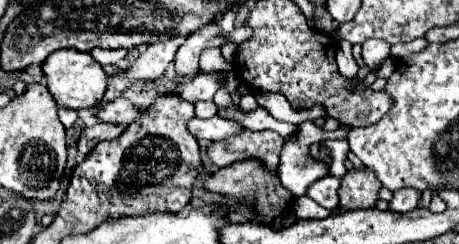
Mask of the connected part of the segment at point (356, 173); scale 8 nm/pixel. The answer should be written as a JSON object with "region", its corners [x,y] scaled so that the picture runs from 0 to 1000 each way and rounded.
{"region":[[[769,689],[743,738],[739,844],[747,861],[813,852],[821,828],[826,770],[830,770],[830,746],[808,689]]]}

